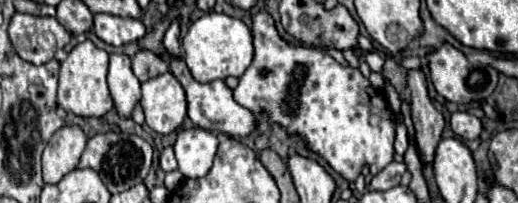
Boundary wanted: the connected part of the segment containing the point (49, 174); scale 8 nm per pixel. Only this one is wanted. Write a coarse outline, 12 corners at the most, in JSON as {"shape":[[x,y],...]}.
{"shape":[[62,126],[42,154],[46,184],[76,168],[88,136]]}

